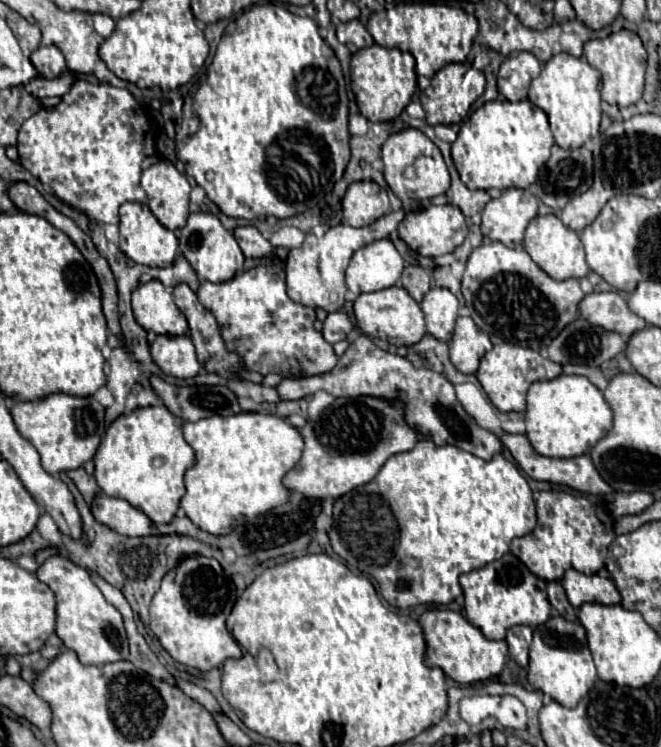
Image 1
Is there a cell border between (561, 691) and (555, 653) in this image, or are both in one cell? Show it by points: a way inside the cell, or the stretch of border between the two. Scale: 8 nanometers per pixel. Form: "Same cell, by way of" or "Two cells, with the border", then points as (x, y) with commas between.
Same cell, by way of (570, 669)

